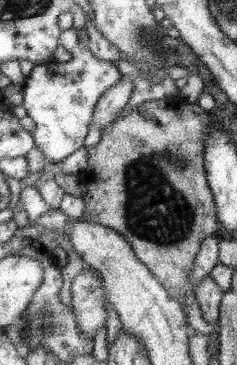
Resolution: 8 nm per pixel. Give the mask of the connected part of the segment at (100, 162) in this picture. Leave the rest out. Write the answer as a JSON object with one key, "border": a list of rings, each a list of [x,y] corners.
{"border":[[[181,95],[143,102],[131,114],[104,128],[98,144],[87,149],[87,167],[82,172],[87,192],[83,196],[85,211],[81,220],[120,231],[128,238],[140,262],[163,283],[171,298],[184,305],[184,296],[180,296],[180,292],[192,292],[192,284],[186,280],[202,240],[218,230],[217,206],[214,206],[215,198],[212,198],[213,192],[207,182],[203,157],[206,140],[218,123],[218,118],[202,110],[198,102],[190,104]]]}

